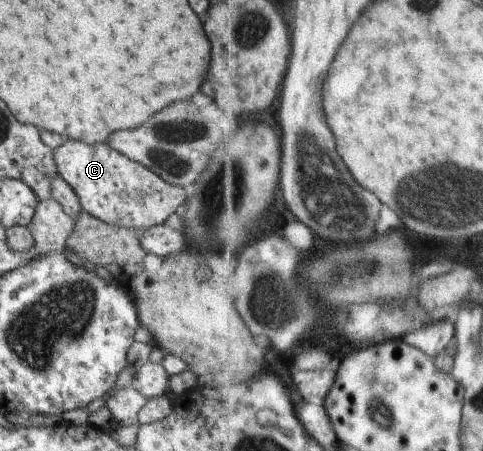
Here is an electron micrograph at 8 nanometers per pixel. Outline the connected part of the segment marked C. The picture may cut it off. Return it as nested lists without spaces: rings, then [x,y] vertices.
[[[66,139],[53,149],[53,161],[58,176],[78,197],[80,210],[108,225],[145,230],[162,224],[186,199],[184,188],[166,183],[105,143],[85,145],[82,141]]]

